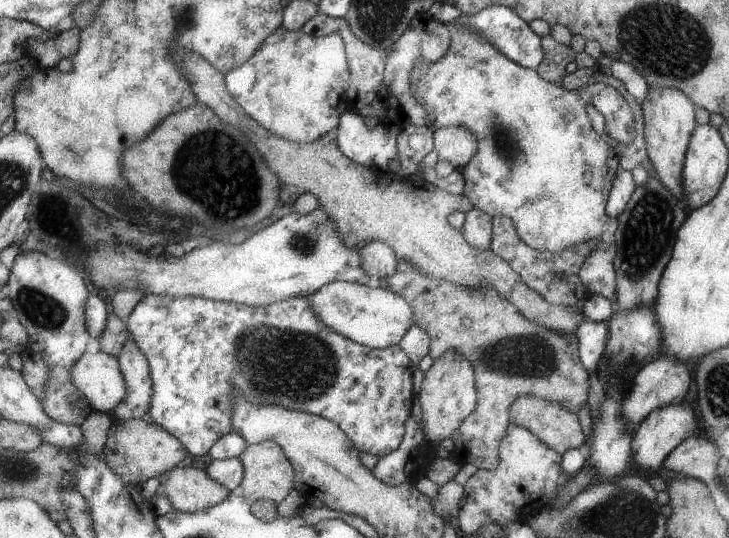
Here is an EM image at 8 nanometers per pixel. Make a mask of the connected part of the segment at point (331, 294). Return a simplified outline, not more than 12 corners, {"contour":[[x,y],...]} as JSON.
{"contour":[[333,281],[308,295],[322,323],[372,349],[414,324],[392,290]]}

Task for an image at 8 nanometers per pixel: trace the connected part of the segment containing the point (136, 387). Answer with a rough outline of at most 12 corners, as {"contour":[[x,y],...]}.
{"contour":[[129,334],[116,356],[128,394],[114,420],[146,418],[152,377],[146,356]]}

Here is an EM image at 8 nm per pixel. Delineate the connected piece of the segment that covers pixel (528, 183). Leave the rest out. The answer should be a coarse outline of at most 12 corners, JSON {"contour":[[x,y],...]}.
{"contour":[[465,27],[409,78],[436,130],[478,147],[457,189],[526,245],[595,241],[587,294],[616,299],[605,203],[626,100],[569,91]]}

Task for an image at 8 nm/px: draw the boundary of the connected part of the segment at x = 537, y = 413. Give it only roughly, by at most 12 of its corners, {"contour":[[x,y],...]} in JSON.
{"contour":[[518,396],[509,425],[529,429],[563,454],[584,444],[575,413]]}

